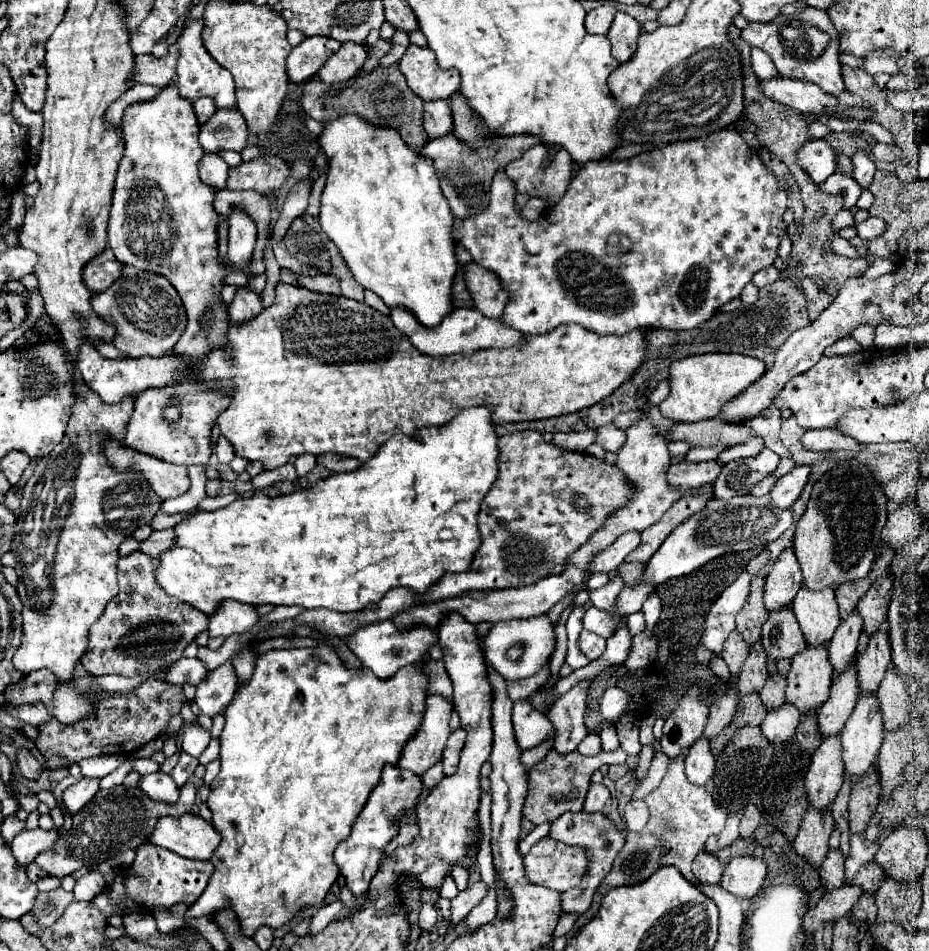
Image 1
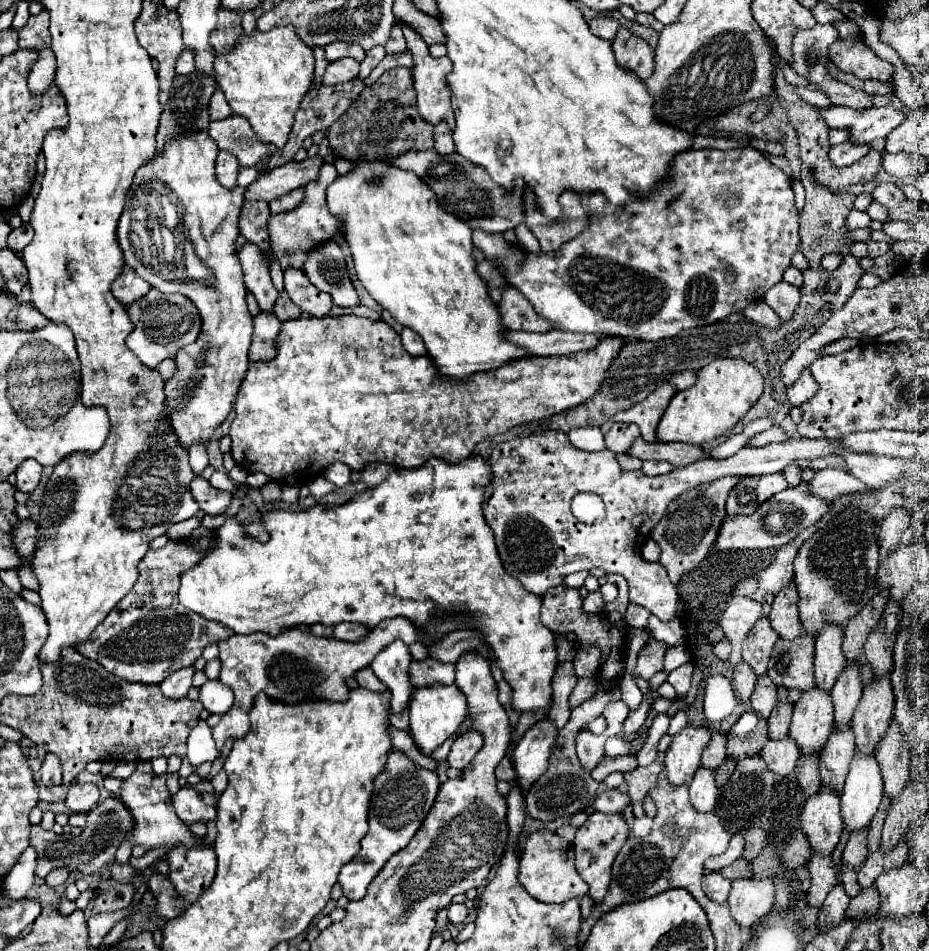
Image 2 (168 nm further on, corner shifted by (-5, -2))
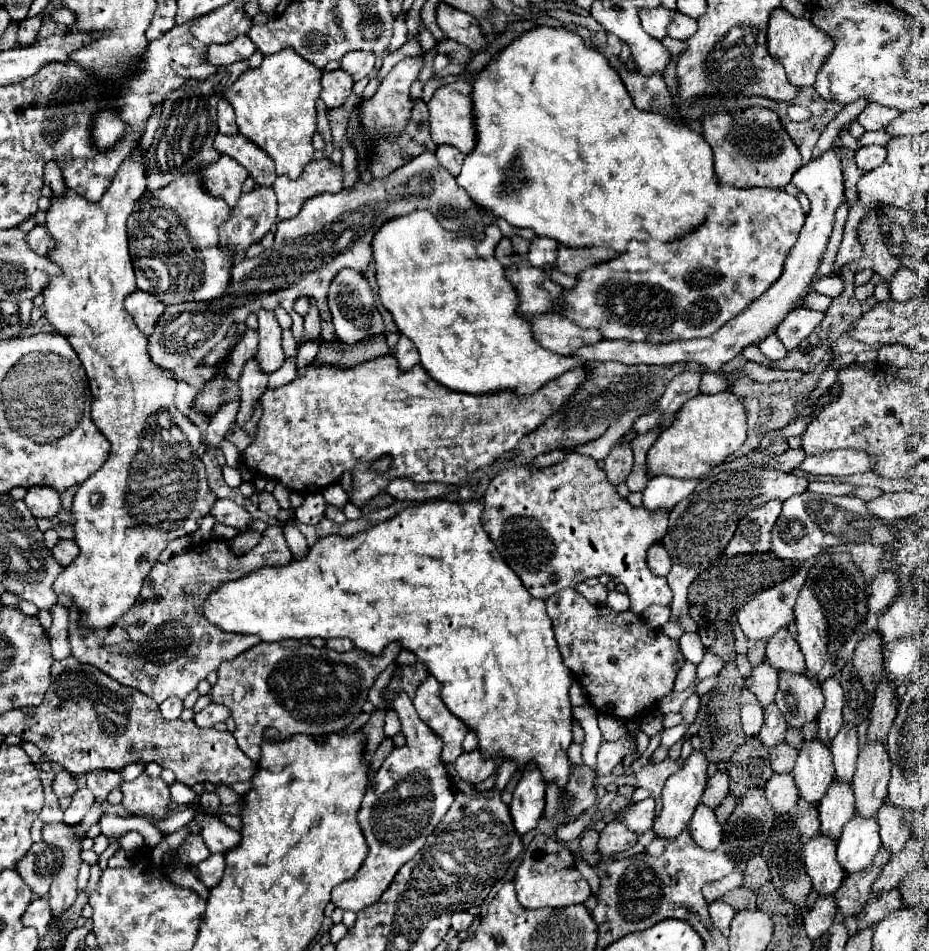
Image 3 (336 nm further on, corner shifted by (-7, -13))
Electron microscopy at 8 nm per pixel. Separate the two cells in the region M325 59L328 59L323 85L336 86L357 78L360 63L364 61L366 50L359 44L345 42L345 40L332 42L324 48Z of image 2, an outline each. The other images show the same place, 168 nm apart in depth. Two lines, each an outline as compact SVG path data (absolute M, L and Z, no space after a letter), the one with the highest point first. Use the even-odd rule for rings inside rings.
M345 40L328 44L324 48L324 51L325 59L328 59L328 62L334 62L335 60L348 57L357 60L358 63L362 63L367 54L367 51L363 50L359 44L345 42Z
M348 57L329 62L322 80L323 85L336 86L336 84L349 82L357 78L360 67L357 60Z

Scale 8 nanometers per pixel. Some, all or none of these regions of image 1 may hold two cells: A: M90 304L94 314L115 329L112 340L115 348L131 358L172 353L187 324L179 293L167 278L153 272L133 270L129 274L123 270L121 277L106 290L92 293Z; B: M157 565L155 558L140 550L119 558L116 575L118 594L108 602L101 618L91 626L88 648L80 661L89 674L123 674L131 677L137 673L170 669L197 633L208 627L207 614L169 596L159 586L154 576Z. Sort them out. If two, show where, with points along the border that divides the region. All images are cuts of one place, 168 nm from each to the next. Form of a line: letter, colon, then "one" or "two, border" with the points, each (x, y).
A: one
B: one

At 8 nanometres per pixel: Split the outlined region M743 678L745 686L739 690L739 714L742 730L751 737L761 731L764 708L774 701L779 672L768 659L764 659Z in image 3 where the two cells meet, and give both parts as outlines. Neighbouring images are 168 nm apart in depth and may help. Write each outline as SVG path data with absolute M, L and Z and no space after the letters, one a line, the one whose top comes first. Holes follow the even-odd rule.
M768 659L752 667L750 675L743 677L744 685L754 693L763 708L773 703L778 689L779 672Z
M746 686L739 690L738 704L742 730L747 737L758 734L763 725L764 708L762 704Z

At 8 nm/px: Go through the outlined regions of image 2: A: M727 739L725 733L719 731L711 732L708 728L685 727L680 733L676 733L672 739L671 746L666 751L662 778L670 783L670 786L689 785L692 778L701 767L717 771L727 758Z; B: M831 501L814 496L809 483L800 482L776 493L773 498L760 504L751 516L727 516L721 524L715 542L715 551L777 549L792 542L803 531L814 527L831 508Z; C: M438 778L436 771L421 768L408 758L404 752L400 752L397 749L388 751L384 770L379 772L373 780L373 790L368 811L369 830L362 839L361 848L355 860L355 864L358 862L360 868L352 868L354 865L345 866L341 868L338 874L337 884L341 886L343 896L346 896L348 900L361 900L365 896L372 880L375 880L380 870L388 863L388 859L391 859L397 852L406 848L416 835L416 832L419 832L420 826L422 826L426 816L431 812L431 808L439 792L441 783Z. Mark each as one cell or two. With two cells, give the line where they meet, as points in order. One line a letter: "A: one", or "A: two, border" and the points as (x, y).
A: two, border (712, 732), (710, 739), (701, 752), (701, 766)
B: one
C: one

